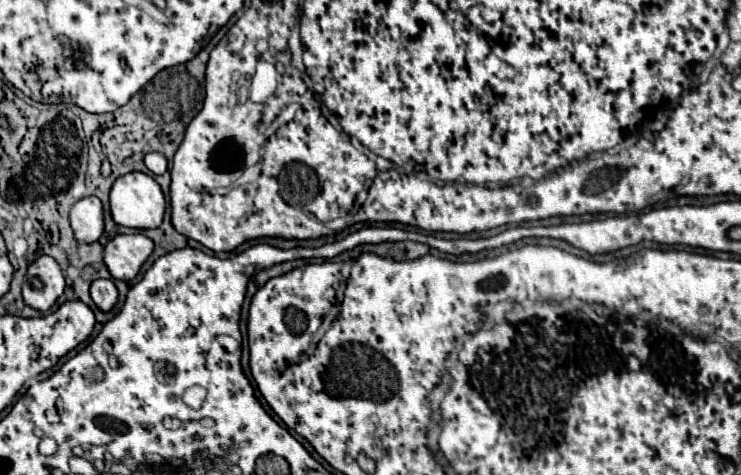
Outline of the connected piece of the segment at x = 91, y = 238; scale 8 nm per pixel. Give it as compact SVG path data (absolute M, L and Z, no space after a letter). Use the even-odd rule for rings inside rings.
M85 197L71 207L71 229L77 241L95 243L103 233L103 209L97 197Z

